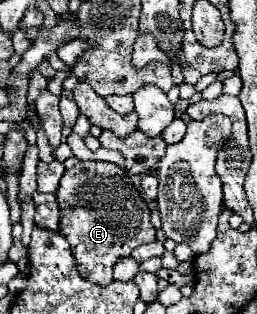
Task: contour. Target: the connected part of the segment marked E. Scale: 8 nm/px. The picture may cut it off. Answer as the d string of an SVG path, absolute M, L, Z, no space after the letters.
M78 161L68 169L56 191L60 207L60 229L70 243L78 263L78 273L96 285L112 281L112 267L118 259L130 257L134 247L156 241L156 229L150 223L150 209L130 183L126 171L114 163Z

